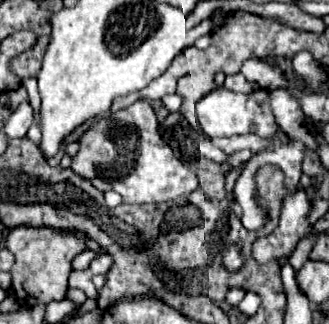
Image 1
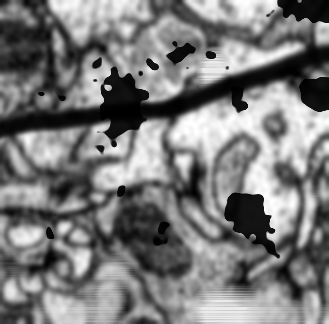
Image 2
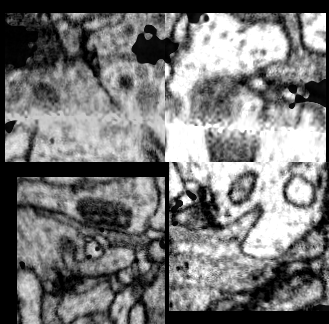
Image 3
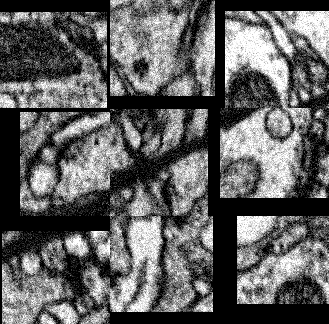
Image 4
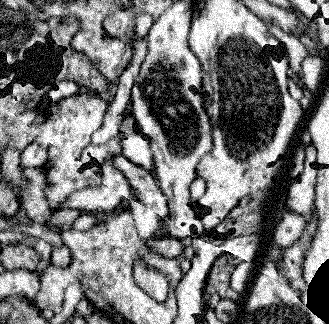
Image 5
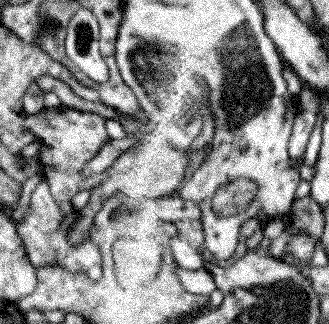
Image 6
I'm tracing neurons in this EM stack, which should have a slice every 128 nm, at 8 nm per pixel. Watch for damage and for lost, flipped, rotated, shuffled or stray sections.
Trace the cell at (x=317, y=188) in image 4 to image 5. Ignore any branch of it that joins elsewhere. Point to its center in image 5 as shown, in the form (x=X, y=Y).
(x=289, y=232)

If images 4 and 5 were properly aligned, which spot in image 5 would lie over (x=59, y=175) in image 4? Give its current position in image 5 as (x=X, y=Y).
(x=43, y=161)

